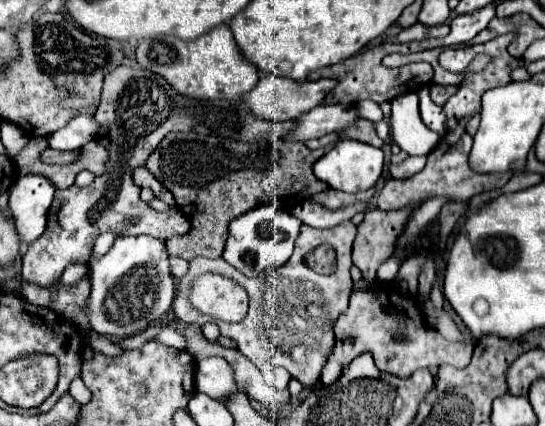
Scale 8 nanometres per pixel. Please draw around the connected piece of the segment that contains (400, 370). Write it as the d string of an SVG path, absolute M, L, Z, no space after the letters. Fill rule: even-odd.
M370 289L352 291L350 307L336 321L334 333L336 333L336 347L328 357L328 363L320 379L324 385L332 385L342 375L342 371L362 353L372 353L374 363L382 373L390 373L396 377L410 377L418 369L436 371L444 363L454 367L466 367L472 359L474 345L476 345L476 341L472 341L472 345L450 343L438 331L430 331L424 323L418 305L412 299L404 297L404 309L398 311L398 309L384 307L380 295ZM396 335L402 335L404 339L398 341Z

